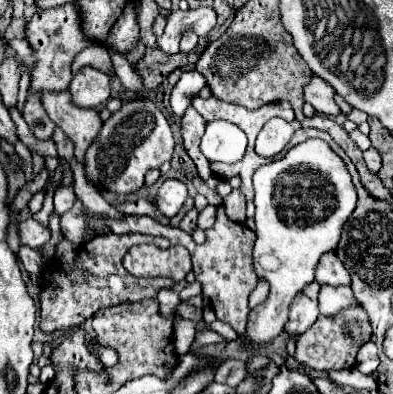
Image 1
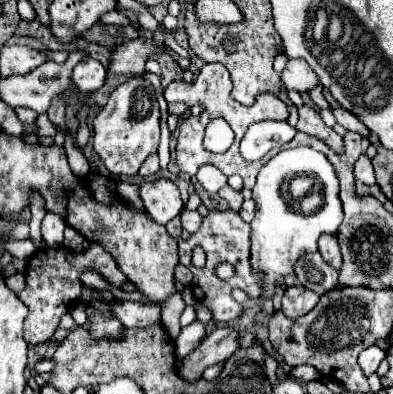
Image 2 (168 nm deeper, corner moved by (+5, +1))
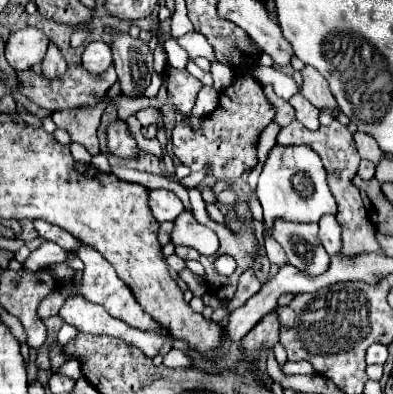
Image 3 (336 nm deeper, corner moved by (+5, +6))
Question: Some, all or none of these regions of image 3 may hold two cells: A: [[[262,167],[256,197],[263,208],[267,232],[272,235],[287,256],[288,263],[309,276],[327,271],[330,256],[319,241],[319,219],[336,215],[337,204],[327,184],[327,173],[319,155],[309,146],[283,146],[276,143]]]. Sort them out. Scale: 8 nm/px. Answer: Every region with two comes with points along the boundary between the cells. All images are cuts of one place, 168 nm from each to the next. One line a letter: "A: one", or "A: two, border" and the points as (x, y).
A: two, border (317, 223), (292, 221), (278, 217), (272, 223), (271, 233)

